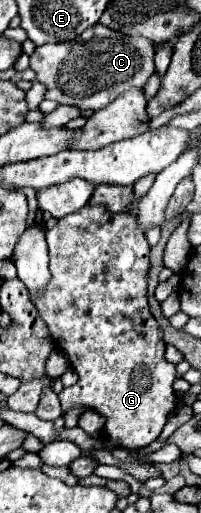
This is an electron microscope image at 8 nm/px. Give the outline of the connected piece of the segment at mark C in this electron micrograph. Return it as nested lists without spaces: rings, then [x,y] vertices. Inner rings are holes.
[[[102,24],[82,32],[76,40],[62,44],[44,44],[30,56],[30,68],[36,72],[38,82],[46,86],[46,98],[58,104],[72,104],[82,110],[100,110],[128,88],[144,88],[146,80],[154,74],[154,44],[146,38],[124,36]]]

